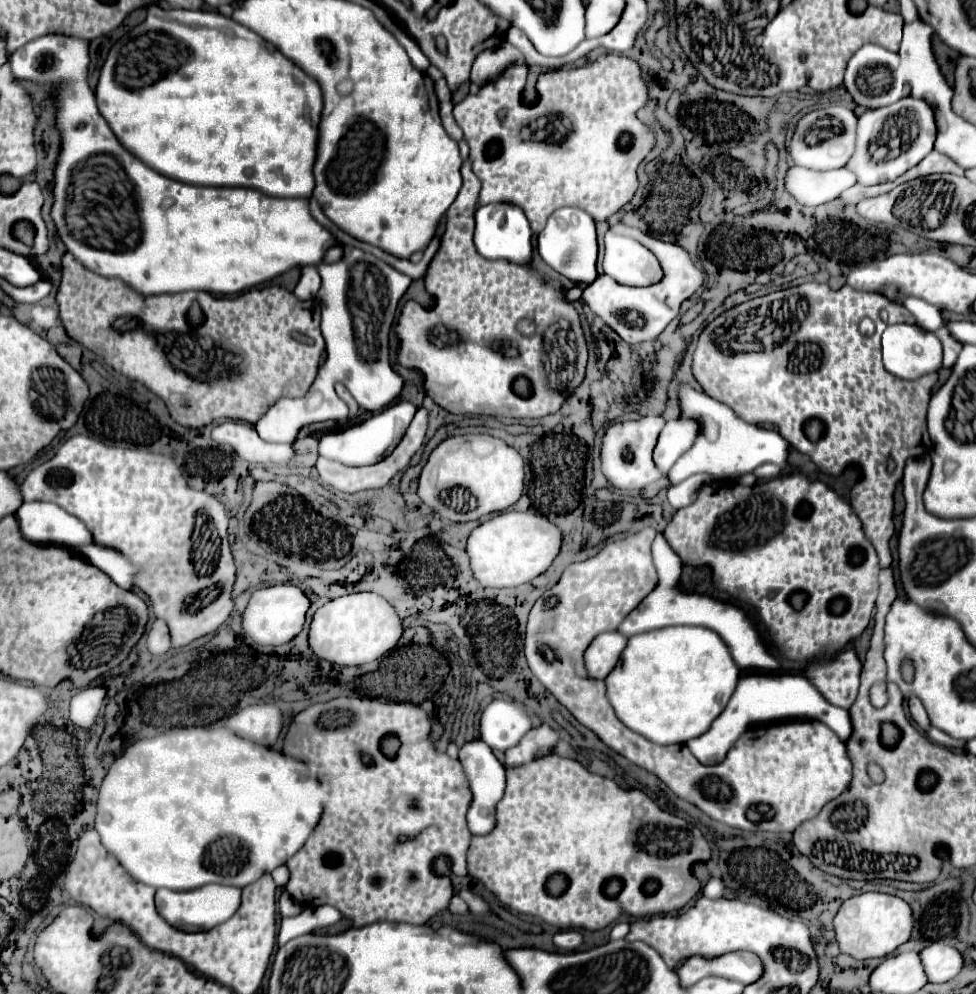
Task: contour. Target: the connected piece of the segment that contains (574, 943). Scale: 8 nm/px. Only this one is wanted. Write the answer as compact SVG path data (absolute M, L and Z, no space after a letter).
M559 931L555 937L555 947L563 949L563 951L575 951L581 947L583 943L583 935L579 931Z

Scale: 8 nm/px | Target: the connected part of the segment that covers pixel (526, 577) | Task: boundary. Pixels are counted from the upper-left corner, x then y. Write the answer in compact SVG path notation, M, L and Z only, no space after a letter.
M505 511L479 527L467 537L467 555L473 577L483 587L519 587L541 575L561 547L561 531L541 515Z

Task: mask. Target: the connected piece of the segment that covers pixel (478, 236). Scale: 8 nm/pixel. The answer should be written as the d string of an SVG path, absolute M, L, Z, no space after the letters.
M497 203L497 205L481 205L475 213L475 247L485 259L503 259L517 265L525 265L531 261L531 229L525 213L521 207L511 203Z

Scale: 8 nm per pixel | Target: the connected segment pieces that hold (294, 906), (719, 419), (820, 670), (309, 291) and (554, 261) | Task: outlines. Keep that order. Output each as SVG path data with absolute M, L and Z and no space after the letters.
M283 891L279 897L279 909L281 915L297 915L301 913L301 904L297 903L287 891Z
M685 383L679 385L679 409L681 409L681 419L699 421L699 435L693 447L687 449L669 469L667 477L671 485L681 483L695 473L711 473L719 479L723 477L739 479L741 475L751 473L755 467L763 463L775 463L781 469L789 467L789 443L777 431L767 431L767 429L759 429L757 425L745 423L727 405L707 397L705 393L695 391Z
M848 648L837 653L835 659L824 659L812 662L807 669L807 679L825 695L825 699L837 707L849 709L857 697L861 661L855 650Z
M307 265L301 269L301 279L295 287L295 297L297 299L313 299L321 287L321 277L315 265Z
M575 207L557 209L549 217L545 229L539 233L537 241L539 241L537 251L541 259L549 267L553 267L557 273L569 277L577 285L589 285L591 281L595 281L597 277L597 269L595 269L597 239L595 239L595 223L589 213L585 213L583 209L575 209Z

